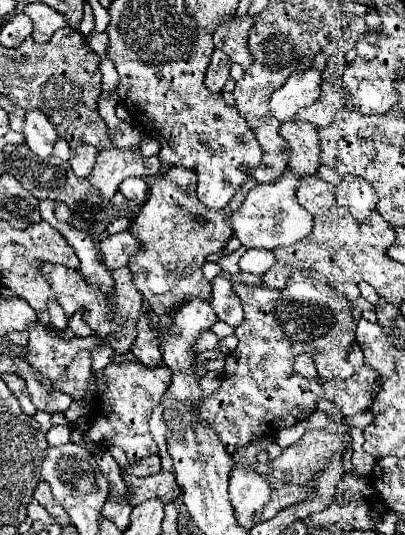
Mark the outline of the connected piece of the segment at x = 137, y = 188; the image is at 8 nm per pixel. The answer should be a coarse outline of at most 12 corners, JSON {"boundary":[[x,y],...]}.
{"boundary":[[129,177],[119,191],[129,201],[129,211],[137,213],[147,197],[147,183]]}

